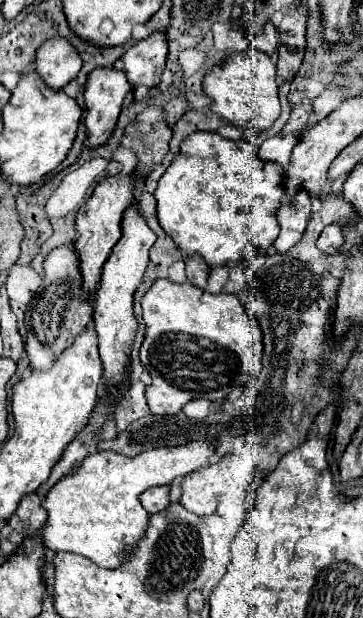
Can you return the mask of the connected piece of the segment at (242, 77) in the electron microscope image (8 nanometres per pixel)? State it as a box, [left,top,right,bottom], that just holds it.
[203,22,281,130]

